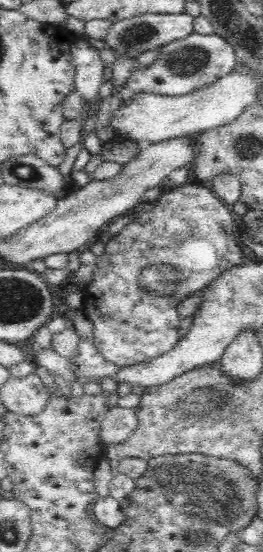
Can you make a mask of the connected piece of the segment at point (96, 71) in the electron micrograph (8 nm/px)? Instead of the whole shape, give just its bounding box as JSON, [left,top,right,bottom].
[70,37,104,101]

